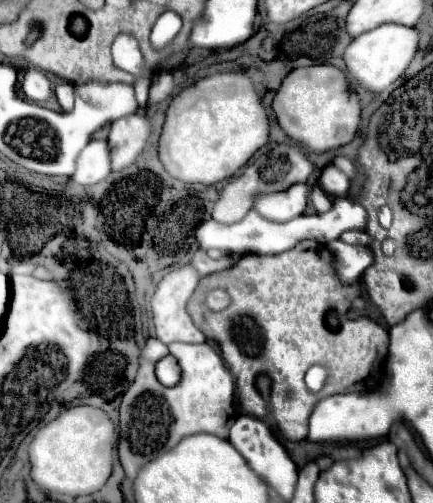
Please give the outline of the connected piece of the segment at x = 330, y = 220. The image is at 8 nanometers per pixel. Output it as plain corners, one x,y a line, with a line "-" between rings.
327,165
323,171
321,171
321,177
319,177
319,187
331,197
333,201
333,209
327,211
327,213
321,213
321,215
299,215
287,223
271,223
259,215
255,215
255,211
249,211
247,217
243,217
241,221
233,223
233,225
217,225
215,221
205,221
197,227
195,231
195,237
197,237
197,243
201,249
225,249
229,253
235,253
235,255
245,255
245,253
255,253
255,255
277,255
277,253
283,253
291,247
295,247
299,241
303,239
315,239
319,243
323,241
333,241
333,239
339,239
339,235
347,229
363,229
365,227
365,209
355,203
351,197
349,197
349,177
335,165

